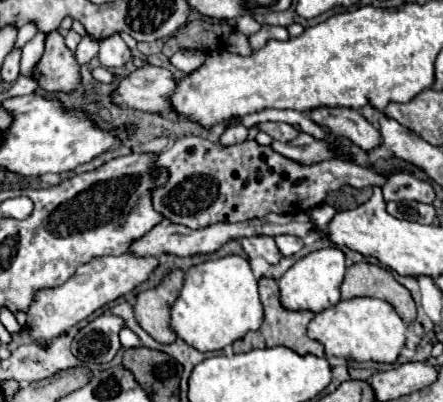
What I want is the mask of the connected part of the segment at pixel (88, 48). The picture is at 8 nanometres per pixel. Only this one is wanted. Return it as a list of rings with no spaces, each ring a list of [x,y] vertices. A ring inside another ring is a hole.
[[[83,37],[83,41],[79,43],[75,55],[77,55],[77,61],[81,65],[85,65],[85,63],[89,63],[97,55],[97,51],[99,51],[99,41],[93,39],[93,37]]]

